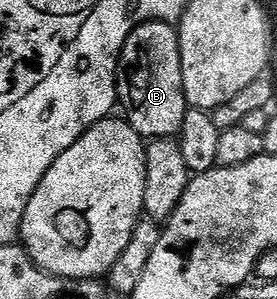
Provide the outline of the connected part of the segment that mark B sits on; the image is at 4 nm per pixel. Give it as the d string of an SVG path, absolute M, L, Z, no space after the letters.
M159 21L155 23L143 23L132 30L130 37L126 37L126 45L120 51L120 63L116 67L116 98L122 111L124 107L124 112L122 112L123 118L145 140L167 139L169 137L179 136L180 130L182 129L184 114L189 111L190 108L186 101L184 86L182 85L182 53L180 52L180 37L177 28L173 26L172 23L161 23Z

